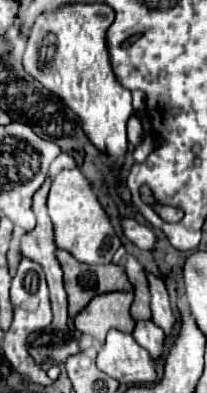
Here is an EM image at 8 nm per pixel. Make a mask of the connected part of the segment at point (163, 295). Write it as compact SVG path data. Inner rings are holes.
M149 274L149 288L151 288L151 312L155 324L167 334L175 334L175 314L169 302L169 292L165 288L165 282L153 274Z

